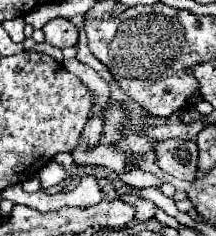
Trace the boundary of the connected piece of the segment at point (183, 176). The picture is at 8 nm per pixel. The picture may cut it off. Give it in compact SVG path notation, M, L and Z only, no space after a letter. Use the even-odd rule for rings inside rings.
M172 138L158 142L158 166L180 180L196 180L196 162L198 162L198 148L192 140Z

